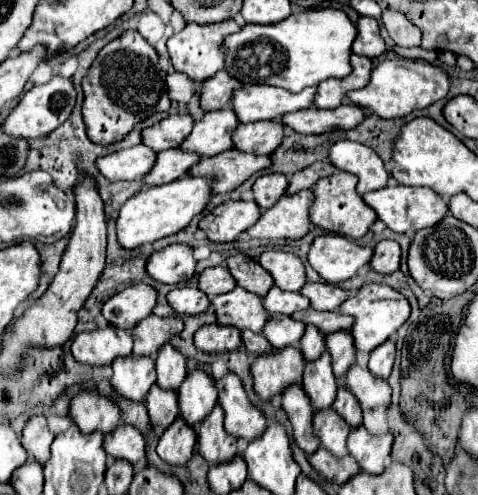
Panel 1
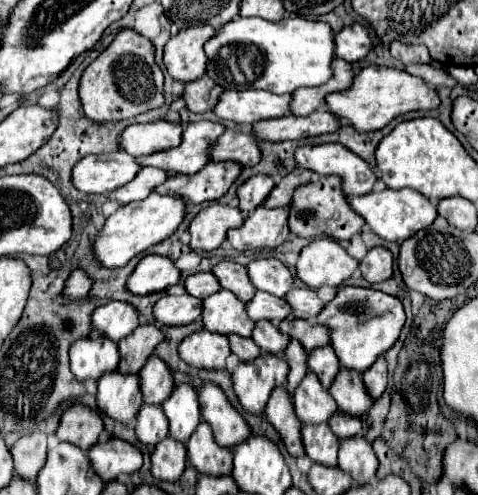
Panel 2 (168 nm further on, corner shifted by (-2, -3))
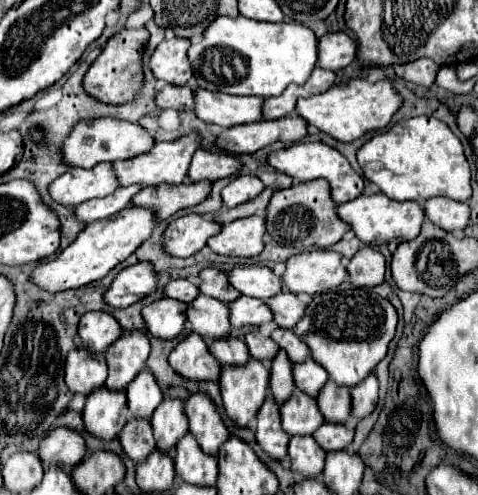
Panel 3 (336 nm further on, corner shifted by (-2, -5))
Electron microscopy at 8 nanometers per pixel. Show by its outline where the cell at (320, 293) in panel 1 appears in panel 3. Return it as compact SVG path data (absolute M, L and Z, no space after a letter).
M282 291L274 297L270 297L266 303L274 313L274 321L284 329L292 329L296 325L296 321L300 321L300 317L304 317L304 309L308 307L304 301L300 301L298 295L290 293L290 291Z

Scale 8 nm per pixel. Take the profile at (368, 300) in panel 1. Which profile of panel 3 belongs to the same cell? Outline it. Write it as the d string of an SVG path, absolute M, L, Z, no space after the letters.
M334 289L314 297L294 331L308 343L310 355L328 369L330 379L354 387L386 357L396 325L398 313L388 299L364 289Z

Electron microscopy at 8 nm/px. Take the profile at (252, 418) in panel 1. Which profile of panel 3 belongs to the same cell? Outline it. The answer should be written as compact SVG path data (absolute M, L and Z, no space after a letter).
M192 393L184 409L190 421L190 431L198 439L204 453L216 455L220 445L224 445L224 439L228 439L230 435L216 409L216 403L206 393Z

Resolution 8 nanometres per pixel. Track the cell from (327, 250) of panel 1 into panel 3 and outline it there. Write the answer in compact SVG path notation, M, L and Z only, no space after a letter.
M312 249L312 251L304 251L298 253L294 257L290 257L286 261L286 273L282 277L284 287L288 287L292 293L322 293L322 291L330 291L336 289L344 279L348 277L346 267L342 265L342 255L330 249Z

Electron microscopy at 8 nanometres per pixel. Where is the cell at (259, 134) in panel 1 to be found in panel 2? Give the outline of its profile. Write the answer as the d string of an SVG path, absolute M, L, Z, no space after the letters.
M226 129L216 143L208 149L208 157L212 163L224 163L224 161L236 161L242 167L252 167L260 161L260 151L254 135L250 133L236 133L232 129Z

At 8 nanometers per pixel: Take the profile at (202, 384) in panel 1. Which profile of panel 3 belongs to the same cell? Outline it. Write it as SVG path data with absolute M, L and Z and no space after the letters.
M164 399L154 415L152 415L152 427L156 437L156 447L168 455L176 451L176 441L188 433L188 415L184 413L184 401L182 399Z

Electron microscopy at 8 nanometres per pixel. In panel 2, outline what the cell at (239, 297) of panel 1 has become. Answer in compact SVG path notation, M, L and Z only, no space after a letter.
M216 291L202 301L202 323L210 333L242 335L250 337L254 321L244 315L244 303L240 303L230 291Z

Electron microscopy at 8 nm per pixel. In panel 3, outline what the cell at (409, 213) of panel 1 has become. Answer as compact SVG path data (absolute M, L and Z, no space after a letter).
M384 193L360 195L360 197L344 203L344 205L338 205L336 213L368 245L386 245L390 241L402 243L402 241L414 239L420 233L420 227L426 219L422 205L412 203L412 201L394 201L394 199L388 199Z

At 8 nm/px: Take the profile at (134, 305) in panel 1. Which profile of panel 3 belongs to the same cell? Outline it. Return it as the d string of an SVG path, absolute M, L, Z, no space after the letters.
M88 311L82 315L78 325L78 335L82 339L82 347L100 353L106 351L122 335L120 323L106 311Z

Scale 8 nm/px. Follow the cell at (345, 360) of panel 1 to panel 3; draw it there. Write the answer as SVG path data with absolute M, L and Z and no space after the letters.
M310 357L310 359L294 365L294 381L296 381L298 389L306 391L312 397L318 397L320 389L328 381L328 371L322 365L316 365L316 361L312 361L312 357Z

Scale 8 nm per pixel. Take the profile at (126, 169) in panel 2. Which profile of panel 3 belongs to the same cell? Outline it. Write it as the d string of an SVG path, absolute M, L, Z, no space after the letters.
M100 163L92 169L72 167L50 185L50 195L60 205L76 207L88 199L106 197L114 193L116 187L120 187L120 183L116 181L112 163Z

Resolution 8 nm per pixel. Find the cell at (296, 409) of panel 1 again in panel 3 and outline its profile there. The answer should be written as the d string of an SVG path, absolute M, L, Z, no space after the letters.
M268 393L264 405L258 411L258 419L256 419L256 441L262 445L262 449L282 461L288 457L288 441L290 437L284 433L282 425L280 425L280 405L276 405L272 401L272 395Z

